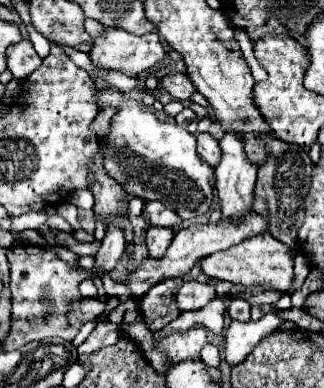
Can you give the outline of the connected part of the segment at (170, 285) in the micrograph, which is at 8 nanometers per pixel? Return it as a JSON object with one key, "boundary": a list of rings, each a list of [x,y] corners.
{"boundary":[[[165,279],[147,291],[141,301],[141,313],[149,323],[149,329],[155,333],[163,329],[167,323],[177,319],[181,311],[175,307],[175,291],[179,291],[183,279]]]}

